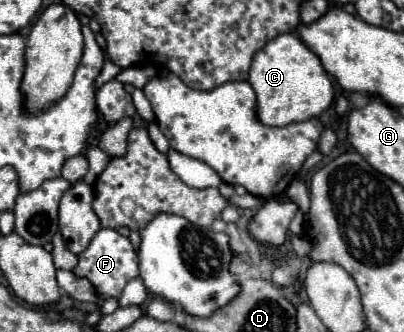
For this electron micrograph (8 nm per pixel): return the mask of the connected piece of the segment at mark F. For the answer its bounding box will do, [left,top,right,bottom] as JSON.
[74,229,138,299]

